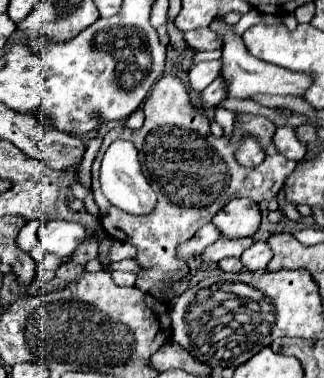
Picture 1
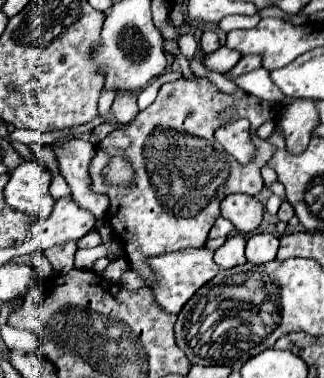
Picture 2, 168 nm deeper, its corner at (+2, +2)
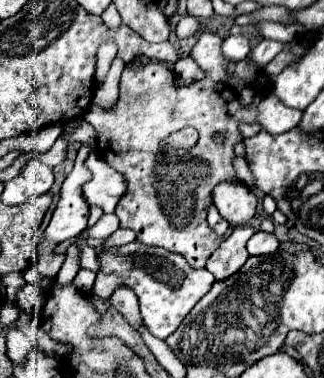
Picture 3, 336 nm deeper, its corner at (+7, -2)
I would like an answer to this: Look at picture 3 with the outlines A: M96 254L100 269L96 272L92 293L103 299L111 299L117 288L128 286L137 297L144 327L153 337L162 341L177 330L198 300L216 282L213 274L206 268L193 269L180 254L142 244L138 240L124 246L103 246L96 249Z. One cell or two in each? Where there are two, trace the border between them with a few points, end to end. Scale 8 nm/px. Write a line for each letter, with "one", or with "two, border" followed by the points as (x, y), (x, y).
A: one

